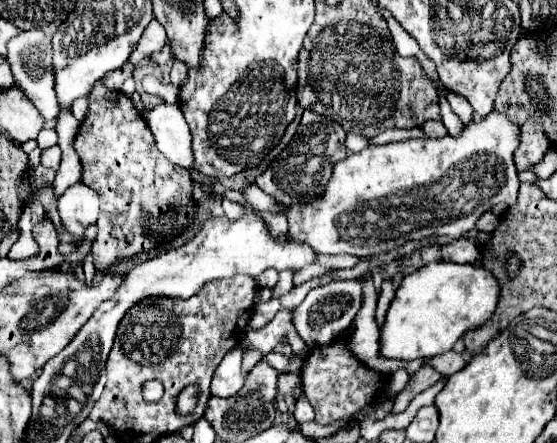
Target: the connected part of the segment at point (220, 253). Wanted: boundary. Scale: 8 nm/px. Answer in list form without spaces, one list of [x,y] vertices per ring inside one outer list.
[[[242,207],[244,213],[238,219],[226,219],[226,217],[212,217],[204,223],[202,231],[188,241],[186,245],[178,247],[178,249],[170,249],[164,251],[160,255],[156,255],[154,259],[148,259],[144,263],[134,265],[124,279],[124,285],[116,291],[116,295],[108,301],[104,301],[94,315],[88,319],[88,323],[80,329],[80,333],[72,339],[72,343],[60,351],[54,359],[50,359],[44,365],[44,375],[40,375],[34,385],[32,385],[32,397],[34,397],[34,411],[32,411],[32,419],[30,423],[38,423],[38,415],[40,415],[40,407],[42,407],[42,399],[46,395],[46,391],[50,389],[54,377],[60,373],[62,363],[74,355],[78,349],[82,349],[88,339],[98,339],[100,341],[101,353],[100,363],[104,361],[104,369],[112,343],[114,343],[114,335],[116,335],[116,327],[120,323],[120,319],[126,315],[126,311],[146,299],[146,297],[154,297],[154,295],[166,295],[166,297],[174,297],[174,299],[188,299],[192,297],[204,283],[214,281],[214,279],[224,279],[224,277],[234,277],[234,275],[250,275],[250,277],[258,277],[262,271],[266,269],[276,269],[276,271],[284,271],[290,269],[294,273],[298,273],[302,267],[316,263],[318,253],[312,251],[308,245],[300,243],[300,241],[284,241],[278,243],[270,231],[266,229],[264,217],[258,211],[248,211],[246,207]]]

